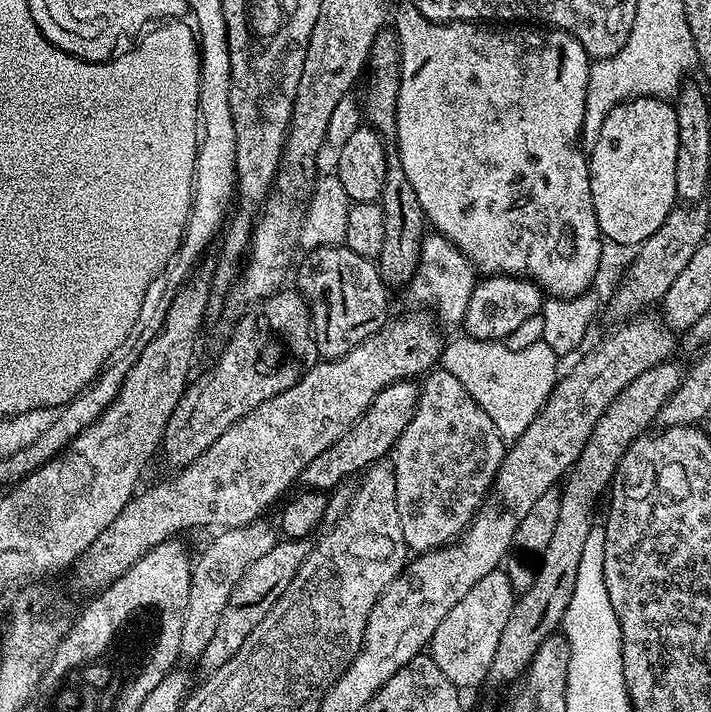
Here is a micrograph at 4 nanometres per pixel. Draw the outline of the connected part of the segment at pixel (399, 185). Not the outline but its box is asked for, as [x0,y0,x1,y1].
[378,150,426,290]

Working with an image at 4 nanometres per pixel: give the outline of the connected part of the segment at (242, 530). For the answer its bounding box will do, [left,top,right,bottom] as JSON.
[180,518,278,658]

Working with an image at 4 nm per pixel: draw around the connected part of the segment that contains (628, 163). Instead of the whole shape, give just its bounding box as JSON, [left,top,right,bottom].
[588,96,678,246]

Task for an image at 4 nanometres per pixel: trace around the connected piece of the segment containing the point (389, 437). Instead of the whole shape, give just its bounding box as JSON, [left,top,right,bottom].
[299,380,420,492]

